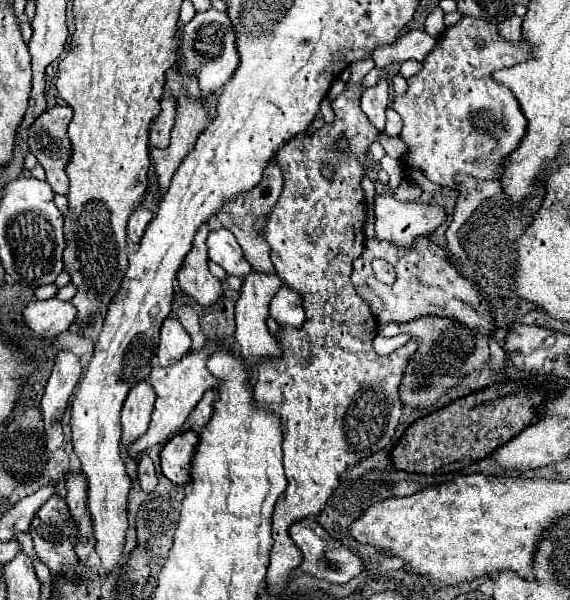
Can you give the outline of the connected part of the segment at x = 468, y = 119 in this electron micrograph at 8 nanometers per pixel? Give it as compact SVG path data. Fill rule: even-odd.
M464 16L462 22L448 26L434 46L434 50L424 58L422 70L416 76L408 78L408 92L400 98L394 98L392 108L402 116L404 128L400 138L408 144L408 154L404 164L412 170L422 170L426 178L438 186L458 188L456 176L472 176L478 180L498 180L502 174L504 160L520 146L526 134L526 118L520 110L514 94L504 86L492 80L492 72L498 68L508 68L532 58L532 44L526 40L508 42L498 34L498 26L486 22L484 18ZM484 40L484 48L478 48L476 42Z

